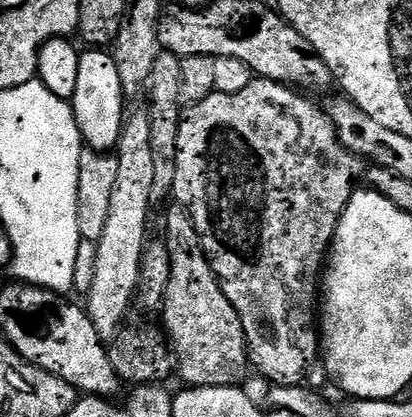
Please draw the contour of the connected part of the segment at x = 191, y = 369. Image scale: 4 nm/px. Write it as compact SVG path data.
M172 205L172 210L167 214L167 235L165 241L171 271L169 272L169 284L163 297L162 325L165 327L169 345L177 359L177 374L184 378L188 387L196 386L233 386L238 387L239 382L249 371L249 359L247 357L247 337L243 331L241 320L229 304L225 292L219 286L219 277L213 272L213 268L207 259L207 253L203 247L203 238L197 232L191 217L182 206Z

